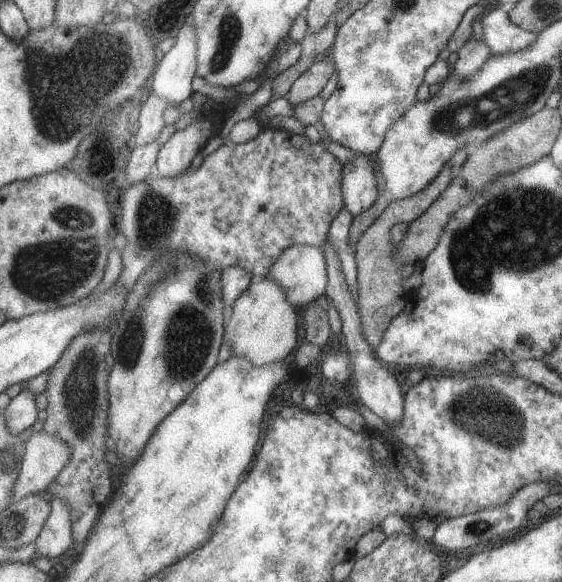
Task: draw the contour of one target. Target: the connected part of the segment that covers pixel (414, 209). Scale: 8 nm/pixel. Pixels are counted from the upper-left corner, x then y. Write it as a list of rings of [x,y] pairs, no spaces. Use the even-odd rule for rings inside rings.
[[[445,164],[439,170],[437,178],[429,182],[427,188],[423,188],[423,190],[401,200],[390,201],[383,212],[357,238],[354,257],[356,259],[358,316],[363,336],[373,348],[379,346],[379,342],[383,338],[383,332],[387,330],[387,326],[401,313],[405,306],[405,291],[400,282],[402,279],[400,270],[395,258],[393,258],[394,243],[389,236],[389,228],[394,224],[410,223],[420,214],[423,214],[425,209],[445,190],[451,179],[451,166]]]

